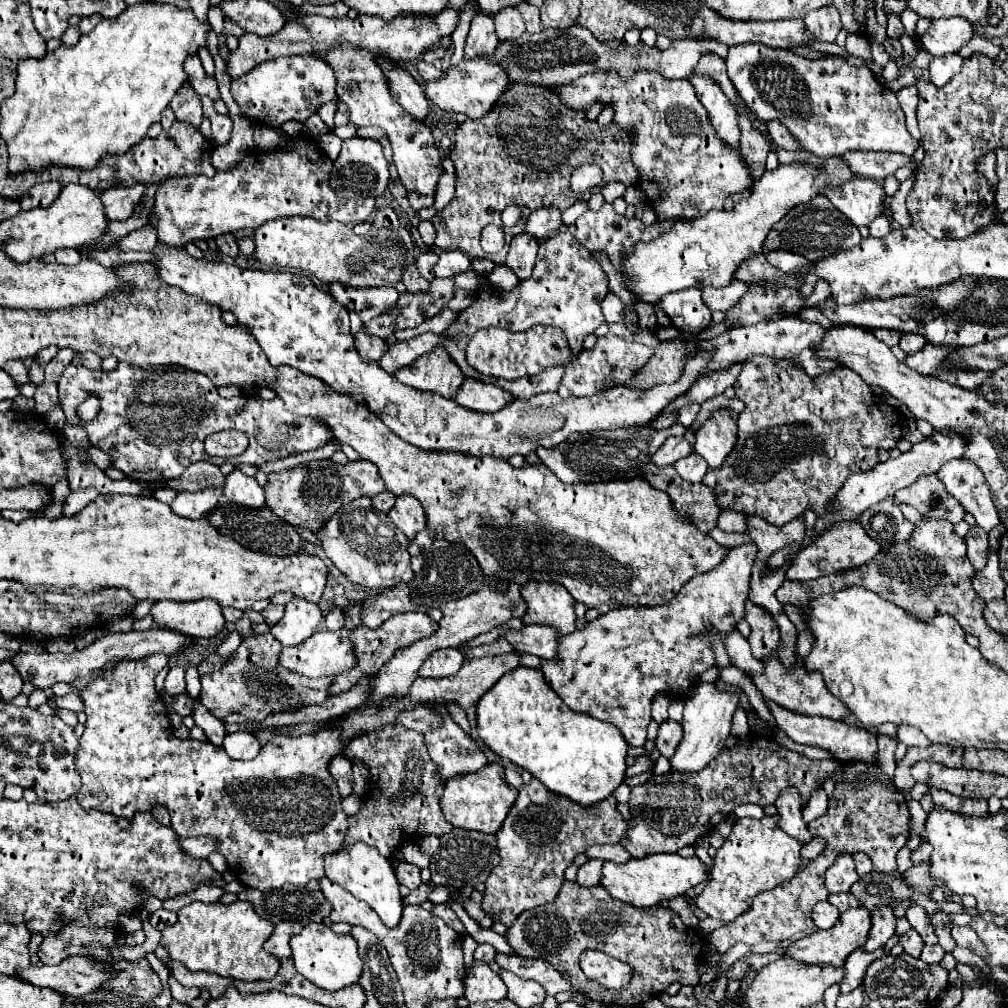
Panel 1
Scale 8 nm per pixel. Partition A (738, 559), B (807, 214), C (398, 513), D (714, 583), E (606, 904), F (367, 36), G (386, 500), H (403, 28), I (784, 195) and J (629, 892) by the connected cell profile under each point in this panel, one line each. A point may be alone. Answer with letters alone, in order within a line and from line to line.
A D
B
C
E
F H
G
I
J

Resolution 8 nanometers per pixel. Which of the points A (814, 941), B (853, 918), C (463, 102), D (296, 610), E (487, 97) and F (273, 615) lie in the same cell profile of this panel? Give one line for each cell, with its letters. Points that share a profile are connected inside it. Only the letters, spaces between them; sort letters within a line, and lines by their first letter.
A B
C E
D
F

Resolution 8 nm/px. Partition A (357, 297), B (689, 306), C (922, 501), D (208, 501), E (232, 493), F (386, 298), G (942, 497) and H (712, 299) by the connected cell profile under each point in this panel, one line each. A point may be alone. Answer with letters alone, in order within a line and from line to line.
A F
B
C G
D
E
H

